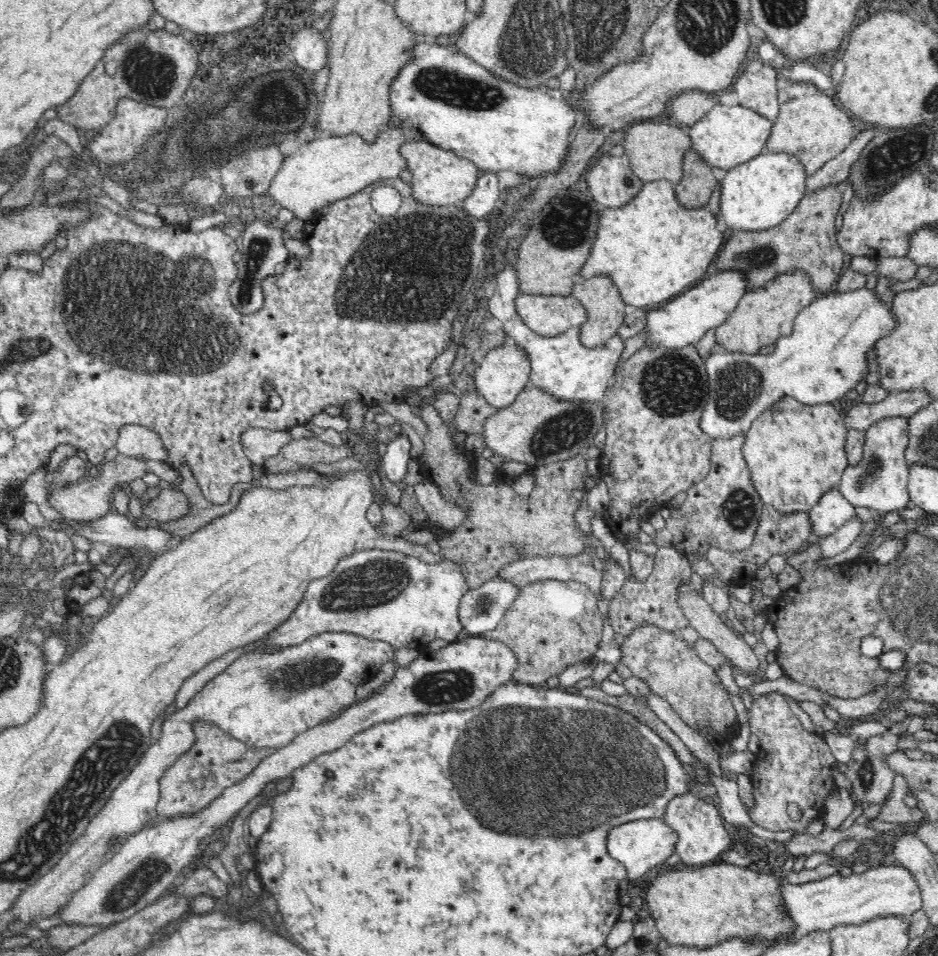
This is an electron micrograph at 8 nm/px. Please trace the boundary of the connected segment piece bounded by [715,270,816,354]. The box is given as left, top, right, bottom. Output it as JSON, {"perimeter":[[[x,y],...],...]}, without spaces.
{"perimeter":[[[794,270],[788,274],[769,280],[762,286],[742,295],[734,312],[720,326],[715,328],[715,342],[722,346],[721,351],[740,352],[744,354],[759,354],[760,348],[772,346],[778,338],[792,334],[794,318],[816,298],[808,274],[803,270]]]}

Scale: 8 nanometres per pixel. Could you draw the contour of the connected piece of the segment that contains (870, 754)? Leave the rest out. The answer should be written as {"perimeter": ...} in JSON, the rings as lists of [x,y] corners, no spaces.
{"perimeter":[[[889,731],[868,737],[862,748],[856,747],[852,751],[845,775],[849,778],[850,793],[854,802],[865,808],[886,800],[886,794],[892,790],[895,773],[885,763],[885,756],[897,751],[897,742],[898,732]]]}

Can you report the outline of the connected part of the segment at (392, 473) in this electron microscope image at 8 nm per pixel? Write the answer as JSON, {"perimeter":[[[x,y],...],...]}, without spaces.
{"perimeter":[[[399,432],[399,436],[392,440],[386,447],[382,456],[381,465],[386,473],[386,478],[395,485],[404,484],[404,478],[408,472],[408,460],[410,460],[410,438],[413,435],[405,435]]]}

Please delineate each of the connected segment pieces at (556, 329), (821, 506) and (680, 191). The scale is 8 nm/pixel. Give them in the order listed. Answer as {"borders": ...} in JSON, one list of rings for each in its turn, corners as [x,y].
{"borders":[[[[519,292],[515,300],[518,314],[536,334],[542,337],[554,337],[566,332],[569,328],[582,326],[587,319],[585,306],[573,295],[524,294]]],[[[832,488],[826,494],[822,494],[818,504],[807,513],[811,522],[809,528],[812,534],[811,540],[819,544],[820,540],[834,534],[840,526],[846,524],[850,518],[854,518],[856,508],[840,494],[837,488]]],[[[686,150],[682,178],[674,185],[677,201],[685,208],[704,208],[716,187],[711,167],[695,150]]]]}

